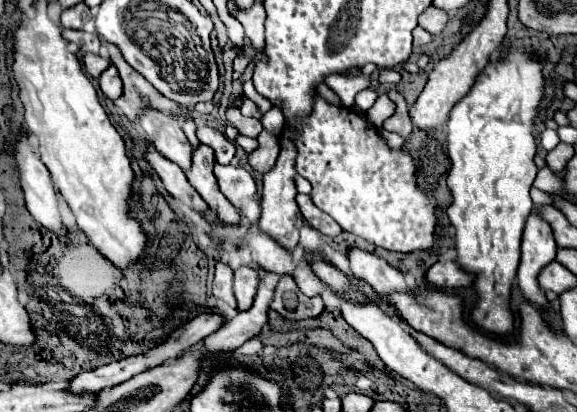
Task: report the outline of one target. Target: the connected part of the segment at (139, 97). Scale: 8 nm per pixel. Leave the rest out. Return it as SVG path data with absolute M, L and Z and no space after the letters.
M108 45L108 49L110 49L110 59L118 67L120 79L124 83L124 93L114 103L122 109L122 113L130 121L138 119L138 115L142 115L142 111L146 109L156 109L174 117L180 117L184 113L184 107L180 103L172 103L172 99L158 95L158 91L154 91L154 87L150 87L150 83L146 83L146 79L142 79L142 75L138 75L138 71L134 71L122 59L118 47Z

